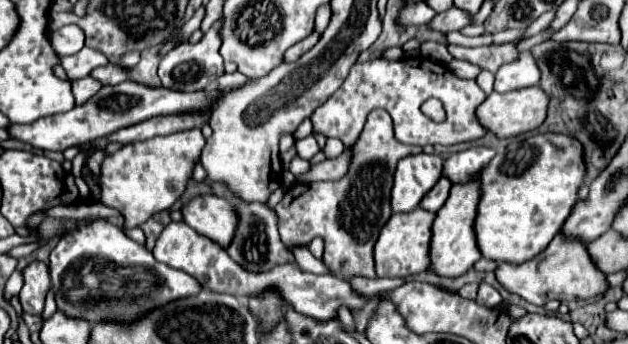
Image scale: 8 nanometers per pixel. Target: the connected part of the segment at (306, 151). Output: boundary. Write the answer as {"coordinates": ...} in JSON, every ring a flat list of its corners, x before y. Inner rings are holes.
{"coordinates":[[308,136,308,138,302,138,296,142,296,154,302,158,302,160,310,160,316,152,320,150,318,142,314,136]]}

